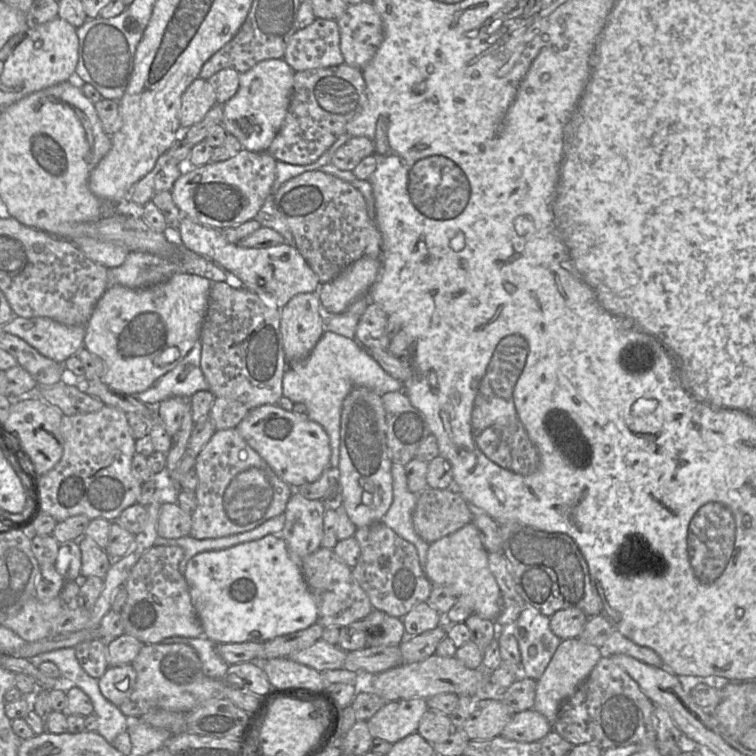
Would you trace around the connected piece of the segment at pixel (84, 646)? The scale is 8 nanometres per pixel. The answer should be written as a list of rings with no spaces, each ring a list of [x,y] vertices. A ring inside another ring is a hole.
[[[85,641],[77,644],[74,649],[79,664],[91,677],[99,679],[109,667],[106,641]]]

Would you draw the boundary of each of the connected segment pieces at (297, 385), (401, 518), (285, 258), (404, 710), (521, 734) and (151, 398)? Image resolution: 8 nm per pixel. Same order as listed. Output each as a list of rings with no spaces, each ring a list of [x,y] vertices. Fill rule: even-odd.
[[[325,331],[311,353],[303,360],[287,362],[283,374],[282,393],[293,403],[303,403],[308,411],[308,418],[319,423],[329,436],[331,457],[330,466],[337,468],[340,458],[340,420],[343,401],[355,387],[366,387],[382,396],[388,392],[402,391],[403,383],[393,378],[364,349],[356,339],[350,339],[331,331]]]
[[[393,463],[391,473],[393,501],[390,508],[382,518],[382,522],[394,530],[400,537],[412,543],[416,547],[419,563],[424,570],[427,551],[430,544],[426,543],[415,532],[412,519],[417,503],[417,494],[419,493],[413,493],[409,490],[404,466]]]
[[[183,215],[178,232],[182,245],[232,273],[242,282],[244,288],[278,309],[293,296],[299,293],[317,293],[321,286],[317,275],[294,245],[283,243],[269,248],[243,248],[226,241],[220,230],[201,225]]]
[[[424,698],[387,702],[367,721],[369,732],[374,739],[380,738],[394,744],[417,732],[428,710]]]
[[[534,709],[515,713],[501,736],[519,742],[538,742],[554,730],[544,715]]]
[[[201,341],[195,342],[193,348],[170,371],[161,376],[147,390],[130,395],[144,404],[159,404],[174,396],[190,398],[201,390],[209,390],[209,384],[200,367]]]

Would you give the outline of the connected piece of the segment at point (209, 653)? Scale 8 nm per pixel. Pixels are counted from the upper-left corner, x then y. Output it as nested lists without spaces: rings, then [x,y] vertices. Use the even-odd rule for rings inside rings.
[[[203,635],[196,638],[172,636],[163,639],[161,643],[184,643],[192,646],[201,659],[204,673],[211,678],[223,680],[230,666],[217,653],[217,644]]]

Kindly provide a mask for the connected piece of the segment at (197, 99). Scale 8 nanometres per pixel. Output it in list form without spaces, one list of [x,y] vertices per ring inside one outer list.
[[[200,77],[196,78],[182,95],[181,128],[188,129],[200,122],[216,104],[216,94],[208,80]]]

